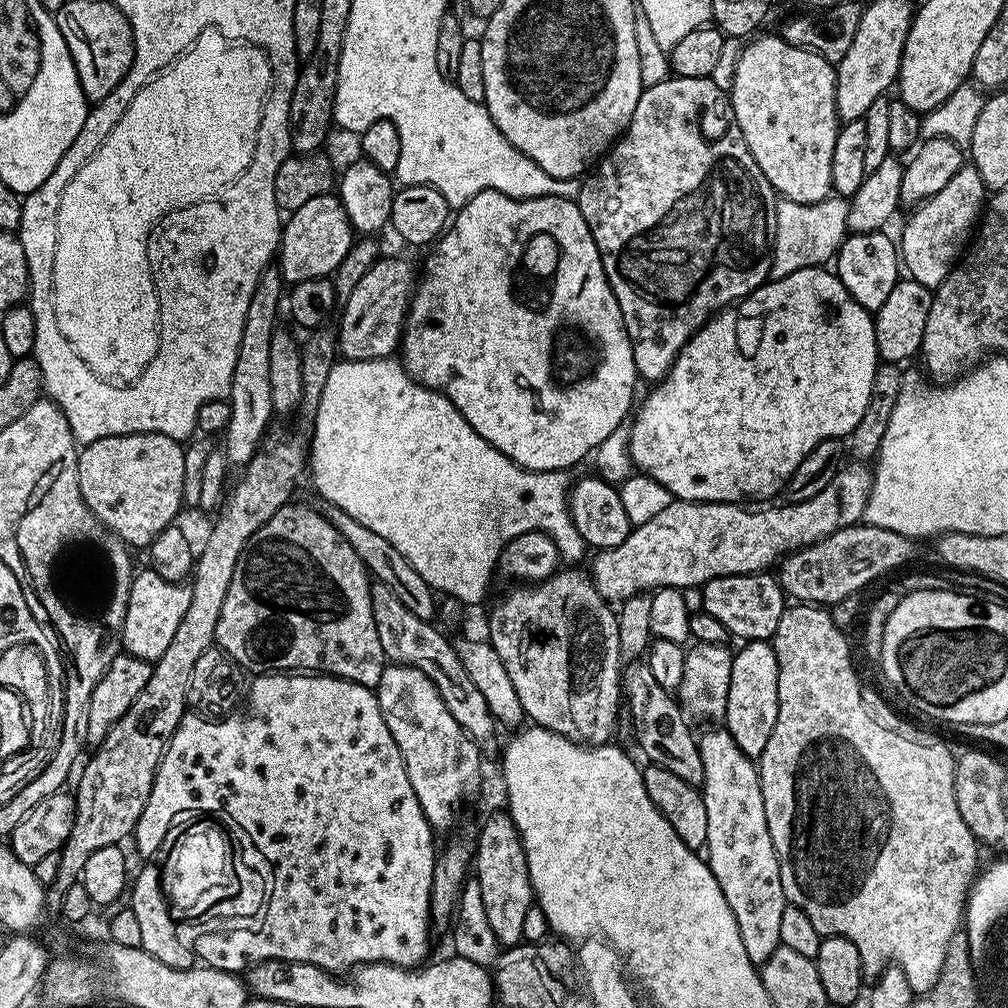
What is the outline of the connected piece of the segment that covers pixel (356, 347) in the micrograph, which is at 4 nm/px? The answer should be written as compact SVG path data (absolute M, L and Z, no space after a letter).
M387 256L366 270L362 282L358 282L350 298L343 301L338 327L338 352L343 359L383 360L399 349L418 272L412 269L410 261L400 256Z

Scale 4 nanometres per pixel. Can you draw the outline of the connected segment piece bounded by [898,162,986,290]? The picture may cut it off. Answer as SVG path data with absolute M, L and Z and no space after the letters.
M965 163L958 174L938 190L938 194L919 205L913 211L916 213L905 222L904 233L898 236L898 251L907 275L922 282L922 286L933 290L939 288L942 281L951 277L966 245L973 239L974 229L985 207L986 189L982 178L975 164Z

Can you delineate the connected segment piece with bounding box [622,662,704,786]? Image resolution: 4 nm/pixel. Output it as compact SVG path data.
M632 662L627 665L622 676L622 690L626 699L626 716L628 712L632 719L632 732L644 751L643 759L647 763L662 766L662 770L671 770L678 774L682 782L703 785L704 771L697 733L692 733L693 725L689 717L685 716L677 697L658 686L647 662Z

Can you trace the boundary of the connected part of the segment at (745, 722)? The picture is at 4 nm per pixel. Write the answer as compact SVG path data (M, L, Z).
M749 640L732 658L730 694L722 720L728 733L738 742L738 750L751 758L758 758L770 742L770 730L778 722L778 662L767 640Z

